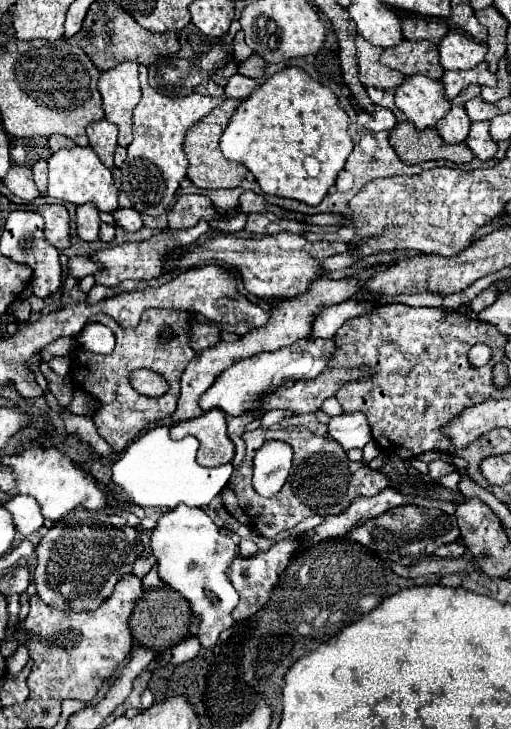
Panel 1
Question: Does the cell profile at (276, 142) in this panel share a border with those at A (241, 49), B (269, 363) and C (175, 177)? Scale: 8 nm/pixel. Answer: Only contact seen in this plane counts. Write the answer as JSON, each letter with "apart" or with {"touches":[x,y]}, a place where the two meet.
{"A":"apart","B":"apart","C":{"touches":[249,94]}}

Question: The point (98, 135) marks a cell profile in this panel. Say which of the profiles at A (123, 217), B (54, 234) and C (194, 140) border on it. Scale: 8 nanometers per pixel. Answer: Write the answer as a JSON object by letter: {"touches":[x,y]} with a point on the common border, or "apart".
{"A":"apart","B":"apart","C":"apart"}

